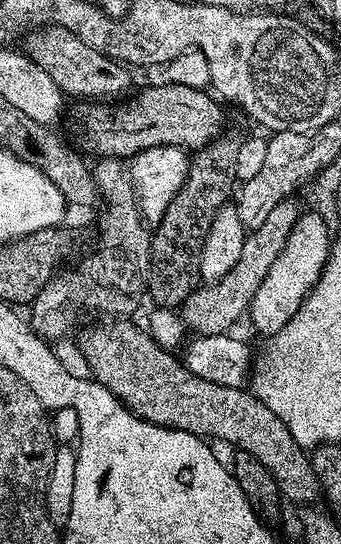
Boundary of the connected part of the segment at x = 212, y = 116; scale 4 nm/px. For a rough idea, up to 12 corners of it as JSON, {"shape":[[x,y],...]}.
{"shape":[[162,83],[132,104],[87,102],[93,157],[194,154],[224,135],[210,91]]}

